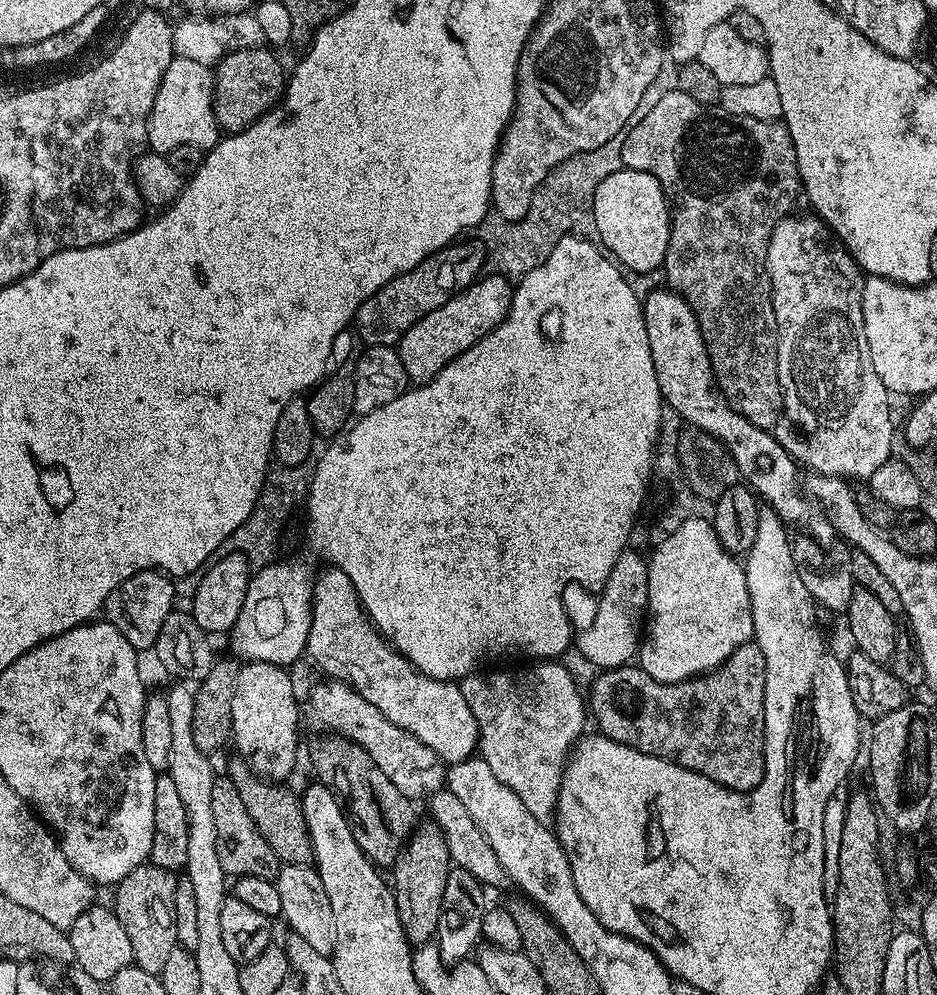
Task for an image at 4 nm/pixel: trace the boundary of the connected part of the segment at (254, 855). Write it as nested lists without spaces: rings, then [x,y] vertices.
[[[227,778],[217,779],[214,786],[214,826],[218,826],[218,858],[222,858],[222,870],[225,876],[253,876],[263,880],[272,880],[280,871],[280,860],[270,850],[266,838],[258,834],[250,814],[246,814],[246,806],[242,797],[234,786],[234,782]]]

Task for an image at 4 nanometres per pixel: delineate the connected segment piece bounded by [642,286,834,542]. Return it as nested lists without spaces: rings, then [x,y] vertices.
[[[660,286],[655,292],[643,297],[642,307],[661,401],[675,410],[685,425],[722,441],[734,458],[739,479],[767,507],[773,508],[785,525],[801,524],[804,527],[801,529],[807,530],[815,539],[831,541],[828,539],[834,536],[832,525],[827,515],[817,510],[813,501],[802,491],[801,477],[796,477],[798,464],[791,451],[787,447],[783,448],[772,437],[773,433],[769,429],[754,426],[754,422],[739,416],[721,396],[708,357],[708,347],[704,345],[704,335],[690,305],[677,292]]]

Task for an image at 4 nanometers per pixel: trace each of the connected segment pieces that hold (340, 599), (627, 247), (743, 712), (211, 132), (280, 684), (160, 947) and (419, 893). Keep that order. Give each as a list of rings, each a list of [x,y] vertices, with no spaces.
[[[340,566],[325,569],[321,576],[319,573],[315,577],[312,585],[312,625],[307,659],[312,659],[324,671],[325,677],[346,681],[348,687],[394,722],[394,726],[414,734],[418,742],[430,746],[445,765],[469,759],[477,751],[480,735],[474,714],[470,706],[466,706],[466,698],[462,698],[459,683],[435,680],[417,672],[410,661],[381,636],[362,607],[353,577]]]
[[[627,168],[622,170],[622,174],[602,178],[602,182],[598,182],[598,190],[594,190],[593,210],[599,243],[629,273],[652,274],[663,265],[672,233],[672,214],[654,174]]]
[[[749,642],[738,646],[726,662],[722,662],[712,672],[705,672],[703,676],[696,677],[695,680],[683,680],[677,684],[663,684],[650,674],[646,674],[638,666],[625,666],[622,668],[609,668],[601,671],[596,680],[593,681],[586,700],[590,705],[590,716],[596,719],[599,735],[608,736],[614,742],[630,746],[642,754],[657,756],[663,760],[674,762],[686,770],[694,770],[706,778],[710,778],[714,783],[721,784],[723,788],[729,788],[732,792],[749,792],[751,788],[757,788],[762,782],[764,773],[764,699],[766,698],[766,658],[762,658],[762,650],[755,642]]]
[[[173,55],[152,103],[152,113],[148,115],[148,148],[156,154],[167,154],[174,146],[183,144],[205,150],[213,148],[222,139],[212,104],[215,93],[214,72],[209,65]]]
[[[254,660],[245,663],[238,674],[237,689],[234,692],[234,702],[231,707],[231,713],[233,715],[231,743],[233,745],[236,744],[237,750],[240,751],[237,753],[239,753],[243,760],[249,764],[253,772],[255,772],[257,776],[269,782],[287,781],[287,776],[290,775],[296,768],[296,751],[300,748],[300,732],[302,733],[302,708],[298,703],[298,696],[296,700],[296,688],[292,685],[292,680],[288,677],[288,672],[289,669],[287,667],[278,664],[271,664],[270,662],[262,662],[261,660]]]
[[[145,862],[139,864],[126,878],[115,885],[116,904],[114,911],[118,922],[122,922],[122,930],[130,937],[132,959],[135,967],[159,974],[162,966],[166,966],[170,954],[177,948],[176,927],[172,917],[172,903],[176,893],[177,877],[165,868]]]
[[[431,822],[417,823],[416,830],[402,853],[402,862],[397,863],[390,872],[396,893],[398,918],[409,944],[413,946],[427,944],[436,935],[442,914],[442,894],[446,894],[446,878],[451,864],[452,855],[440,827]]]

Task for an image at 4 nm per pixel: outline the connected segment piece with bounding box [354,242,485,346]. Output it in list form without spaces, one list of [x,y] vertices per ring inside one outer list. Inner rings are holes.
[[[453,242],[448,247],[430,254],[422,262],[418,262],[418,266],[414,266],[414,270],[399,272],[393,280],[386,282],[386,286],[382,286],[382,290],[370,294],[370,298],[366,298],[366,302],[362,302],[362,306],[358,306],[354,329],[356,328],[357,334],[365,340],[363,342],[365,345],[399,345],[400,339],[404,337],[406,330],[410,330],[410,326],[414,326],[414,322],[426,318],[426,314],[430,314],[434,310],[438,310],[438,306],[446,306],[446,302],[450,302],[451,291],[455,288],[468,288],[471,284],[476,283],[484,271],[485,247],[480,242],[475,242],[476,244],[460,243],[464,242]]]

